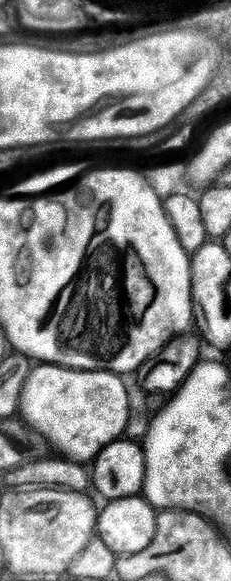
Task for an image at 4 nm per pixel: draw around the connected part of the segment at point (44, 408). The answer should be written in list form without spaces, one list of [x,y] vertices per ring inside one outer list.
[[[37,365],[32,368],[22,393],[20,414],[45,439],[58,447],[64,458],[92,461],[107,445],[122,438],[129,427],[129,387],[124,378],[110,371],[72,371],[69,367]]]

